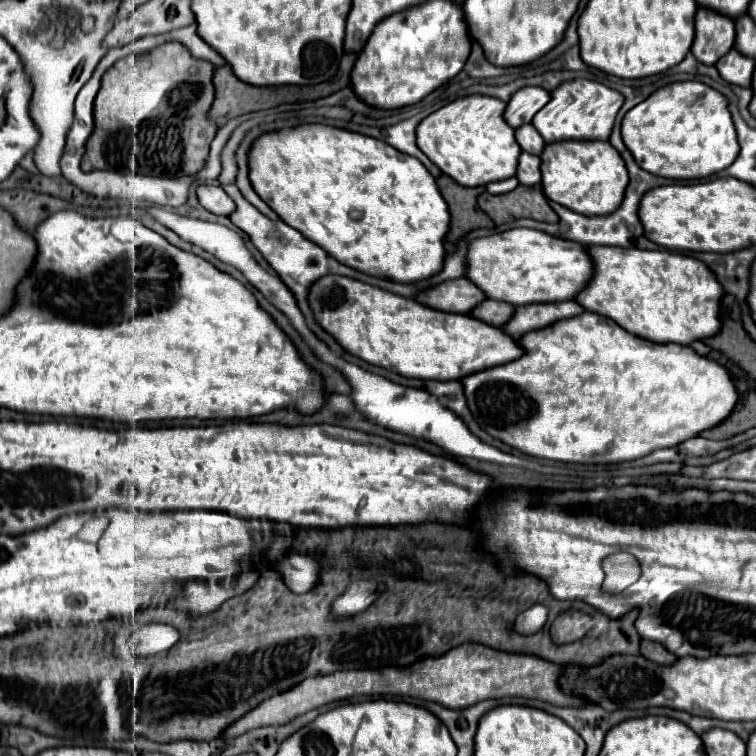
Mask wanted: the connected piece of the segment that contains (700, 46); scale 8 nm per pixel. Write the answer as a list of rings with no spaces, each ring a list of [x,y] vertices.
[[[700,7],[696,11],[694,57],[704,65],[714,65],[734,45],[734,19]]]

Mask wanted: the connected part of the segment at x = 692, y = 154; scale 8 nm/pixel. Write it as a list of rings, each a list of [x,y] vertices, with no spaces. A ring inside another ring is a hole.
[[[680,81],[670,83],[656,93],[652,93],[646,101],[638,103],[630,109],[622,121],[622,139],[626,147],[632,151],[634,159],[648,173],[668,177],[668,179],[704,179],[722,169],[726,169],[740,153],[736,127],[732,115],[728,111],[728,99],[716,89],[700,83],[700,81]]]

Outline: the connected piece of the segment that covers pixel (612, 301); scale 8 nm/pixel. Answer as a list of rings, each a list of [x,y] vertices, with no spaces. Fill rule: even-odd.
[[[590,247],[590,255],[594,257],[594,277],[588,283],[588,287],[578,293],[576,301],[592,313],[610,317],[616,321],[622,329],[642,337],[650,339],[654,343],[680,343],[690,345],[692,341],[702,341],[718,333],[722,327],[720,321],[720,301],[724,297],[722,285],[716,281],[714,275],[710,275],[710,269],[694,257],[670,253],[670,251],[648,251],[648,249],[624,249],[624,247]]]

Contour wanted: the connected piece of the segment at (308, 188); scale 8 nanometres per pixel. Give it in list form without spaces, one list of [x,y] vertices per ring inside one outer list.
[[[318,123],[268,133],[268,135],[258,137],[254,147],[250,149],[250,183],[252,183],[254,191],[258,193],[258,197],[272,211],[276,211],[278,217],[286,225],[294,227],[304,237],[308,237],[310,241],[320,245],[336,261],[340,261],[340,263],[344,263],[352,269],[358,269],[358,271],[374,275],[374,277],[398,281],[398,283],[416,283],[416,281],[428,279],[428,277],[442,271],[442,265],[444,265],[444,235],[446,235],[448,225],[450,225],[448,205],[442,199],[442,195],[438,191],[438,185],[436,185],[436,179],[428,173],[428,169],[416,157],[406,157],[406,153],[398,153],[398,149],[390,149],[390,145],[386,145],[384,141],[378,141],[378,139],[372,139],[372,137],[366,137],[366,135],[360,135],[360,133],[344,131],[344,129],[338,129],[338,127],[330,127],[330,125],[318,125]]]

